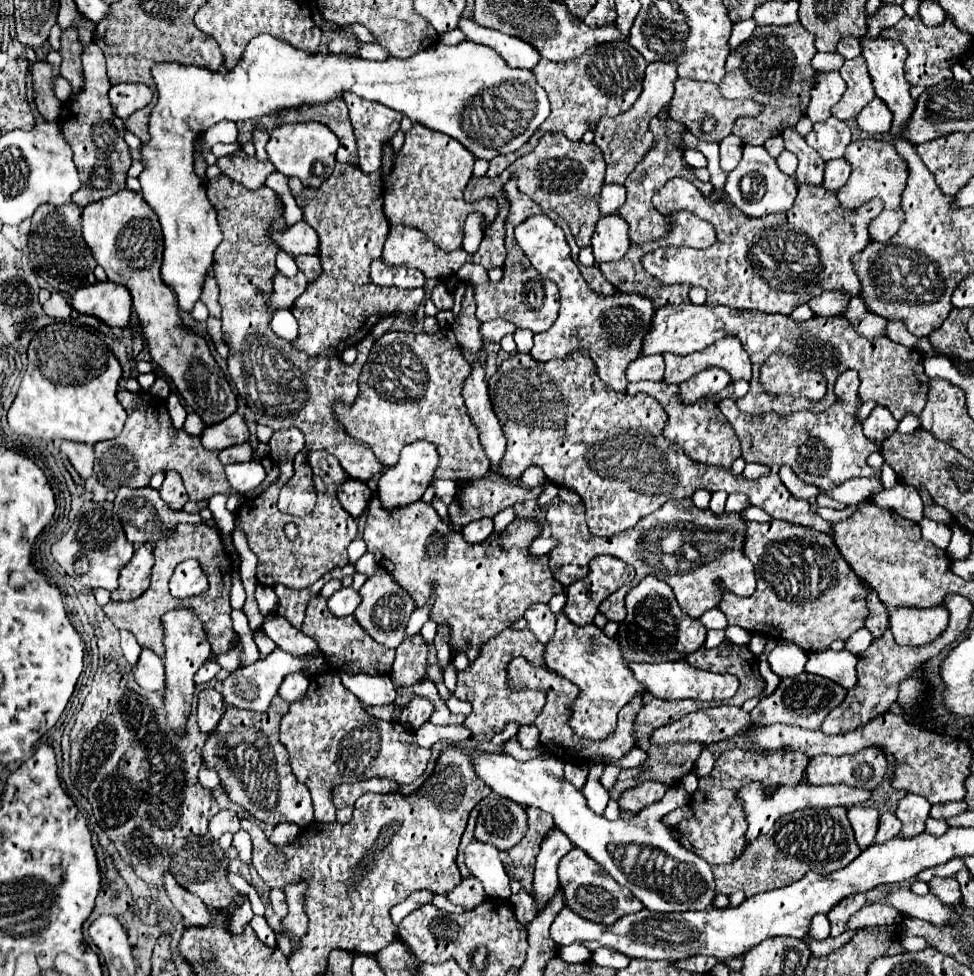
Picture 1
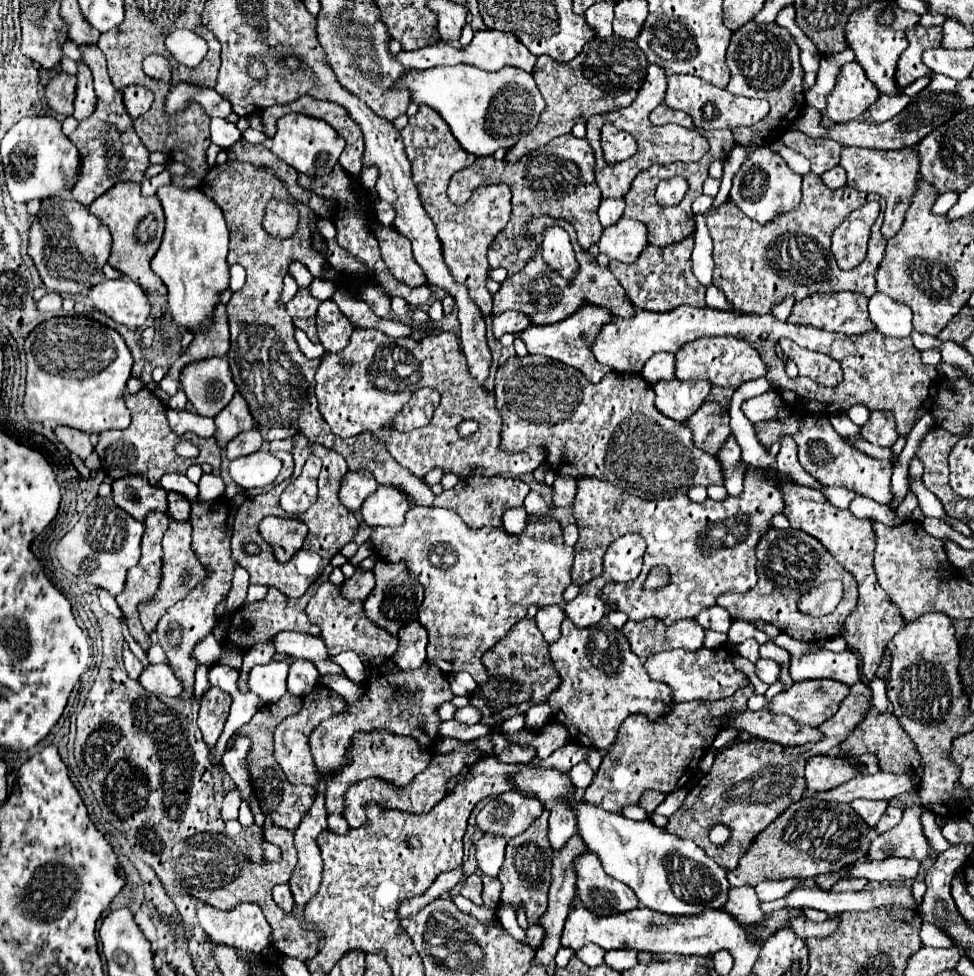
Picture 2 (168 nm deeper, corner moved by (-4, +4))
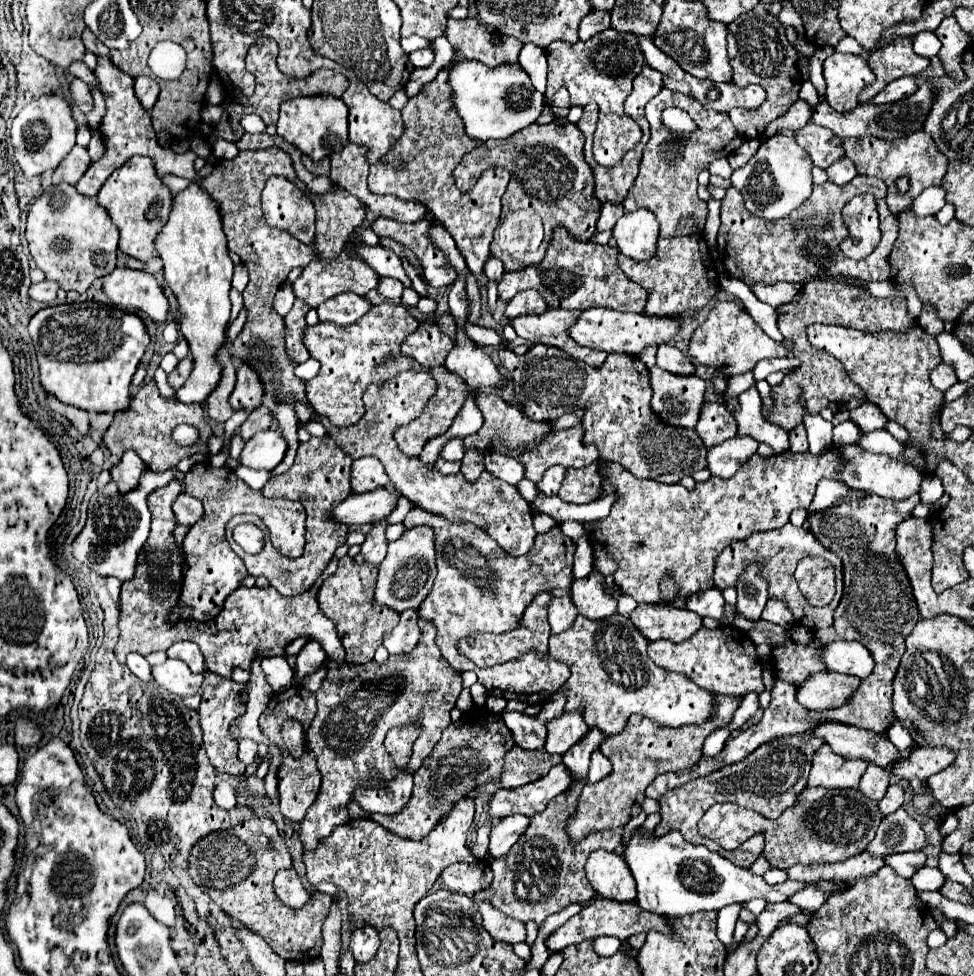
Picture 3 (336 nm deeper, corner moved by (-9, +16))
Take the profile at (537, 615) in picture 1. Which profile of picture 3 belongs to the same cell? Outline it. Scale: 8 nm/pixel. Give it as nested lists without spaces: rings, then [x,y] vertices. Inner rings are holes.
[[[568,596],[552,598],[552,602],[548,606],[548,622],[550,622],[552,632],[564,632],[566,628],[572,626],[576,616],[578,616],[578,610]]]

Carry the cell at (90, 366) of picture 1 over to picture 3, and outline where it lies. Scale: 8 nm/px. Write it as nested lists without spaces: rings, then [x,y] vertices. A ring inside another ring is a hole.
[[[78,302],[78,304],[60,304],[60,306],[52,306],[52,308],[44,308],[40,312],[36,312],[30,320],[30,336],[32,336],[32,342],[34,342],[34,348],[36,348],[36,356],[38,356],[38,366],[40,366],[40,384],[42,388],[46,390],[46,394],[52,394],[56,396],[58,400],[62,400],[64,404],[70,404],[70,406],[76,406],[76,408],[82,408],[86,412],[118,412],[118,410],[126,410],[128,404],[130,404],[130,380],[136,372],[136,366],[146,350],[146,342],[150,342],[150,336],[146,336],[146,328],[144,328],[144,322],[136,316],[136,314],[128,314],[128,312],[120,312],[118,308],[114,306],[108,306],[108,304],[100,304],[100,302]]]

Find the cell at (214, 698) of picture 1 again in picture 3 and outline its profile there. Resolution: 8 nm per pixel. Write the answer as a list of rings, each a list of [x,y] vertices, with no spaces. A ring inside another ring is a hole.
[[[206,672],[204,684],[202,684],[202,702],[198,708],[200,714],[200,726],[204,732],[204,746],[208,752],[210,762],[214,764],[216,770],[226,772],[226,774],[242,774],[246,770],[246,766],[238,760],[238,744],[230,738],[228,734],[228,726],[234,718],[242,716],[246,710],[246,686],[238,684],[230,678],[222,678],[214,672]]]

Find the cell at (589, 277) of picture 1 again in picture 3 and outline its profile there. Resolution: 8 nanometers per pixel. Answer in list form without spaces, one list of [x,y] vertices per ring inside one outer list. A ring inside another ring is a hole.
[[[556,226],[542,264],[532,264],[516,272],[504,272],[498,284],[498,298],[508,302],[522,290],[538,290],[550,308],[586,310],[594,306],[612,308],[618,312],[642,312],[646,304],[646,290],[630,282],[616,262],[618,250],[600,246],[592,240],[574,240],[564,226]]]

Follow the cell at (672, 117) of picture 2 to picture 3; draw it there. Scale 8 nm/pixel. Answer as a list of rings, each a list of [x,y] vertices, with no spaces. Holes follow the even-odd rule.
[[[662,88],[660,94],[648,102],[646,120],[650,122],[654,148],[644,148],[644,156],[640,162],[640,174],[638,174],[634,186],[630,188],[626,200],[622,202],[622,206],[626,212],[634,212],[638,208],[650,210],[660,222],[662,238],[688,236],[694,232],[702,232],[708,210],[706,210],[706,204],[702,200],[698,200],[698,196],[696,196],[698,174],[702,170],[706,170],[712,160],[730,156],[732,150],[736,150],[736,138],[738,138],[738,146],[740,146],[744,142],[744,136],[738,136],[728,114],[706,110],[694,98],[672,92],[668,88]],[[666,106],[678,106],[678,108],[686,110],[690,114],[690,118],[696,122],[698,130],[694,134],[690,134],[688,138],[672,138],[668,144],[664,144],[662,142],[664,138],[660,134],[662,132],[666,134],[666,126],[662,124],[660,116]],[[658,130],[662,130],[662,132],[658,132]]]

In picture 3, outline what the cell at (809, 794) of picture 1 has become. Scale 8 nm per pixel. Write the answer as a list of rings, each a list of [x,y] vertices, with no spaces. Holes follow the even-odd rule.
[[[916,748],[908,758],[900,758],[890,766],[890,774],[898,780],[912,780],[920,778],[926,780],[928,776],[944,770],[954,762],[954,752],[946,748]]]

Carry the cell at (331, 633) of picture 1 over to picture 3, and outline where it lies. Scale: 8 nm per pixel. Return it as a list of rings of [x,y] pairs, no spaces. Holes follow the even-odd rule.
[[[350,556],[340,558],[338,570],[324,580],[318,592],[320,610],[334,622],[346,650],[346,662],[352,664],[366,664],[374,658],[378,646],[382,646],[382,636],[390,632],[400,620],[398,612],[390,610],[388,606],[380,606],[374,600],[374,584],[376,584],[376,568],[370,564],[356,564]]]

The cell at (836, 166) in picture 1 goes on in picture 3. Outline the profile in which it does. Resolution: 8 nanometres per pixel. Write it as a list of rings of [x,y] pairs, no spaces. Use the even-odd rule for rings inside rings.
[[[846,156],[842,160],[836,160],[826,172],[828,172],[828,180],[838,184],[838,186],[848,184],[856,176],[856,168],[854,168],[854,164]]]

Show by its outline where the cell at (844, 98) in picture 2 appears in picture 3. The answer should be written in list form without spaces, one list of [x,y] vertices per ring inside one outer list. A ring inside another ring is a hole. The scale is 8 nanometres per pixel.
[[[834,52],[824,62],[824,78],[828,84],[828,104],[838,112],[850,112],[860,104],[860,92],[874,82],[874,72],[866,58]]]

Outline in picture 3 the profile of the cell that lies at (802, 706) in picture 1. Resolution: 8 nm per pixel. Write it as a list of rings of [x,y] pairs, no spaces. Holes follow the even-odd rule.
[[[818,672],[798,686],[796,700],[808,710],[828,710],[842,706],[858,688],[856,676],[842,676],[838,672]]]

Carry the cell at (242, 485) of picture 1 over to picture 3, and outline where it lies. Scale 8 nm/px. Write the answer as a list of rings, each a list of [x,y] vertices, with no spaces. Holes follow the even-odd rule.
[[[264,430],[246,442],[240,454],[240,464],[254,470],[274,470],[282,462],[284,452],[284,438],[274,430]]]

